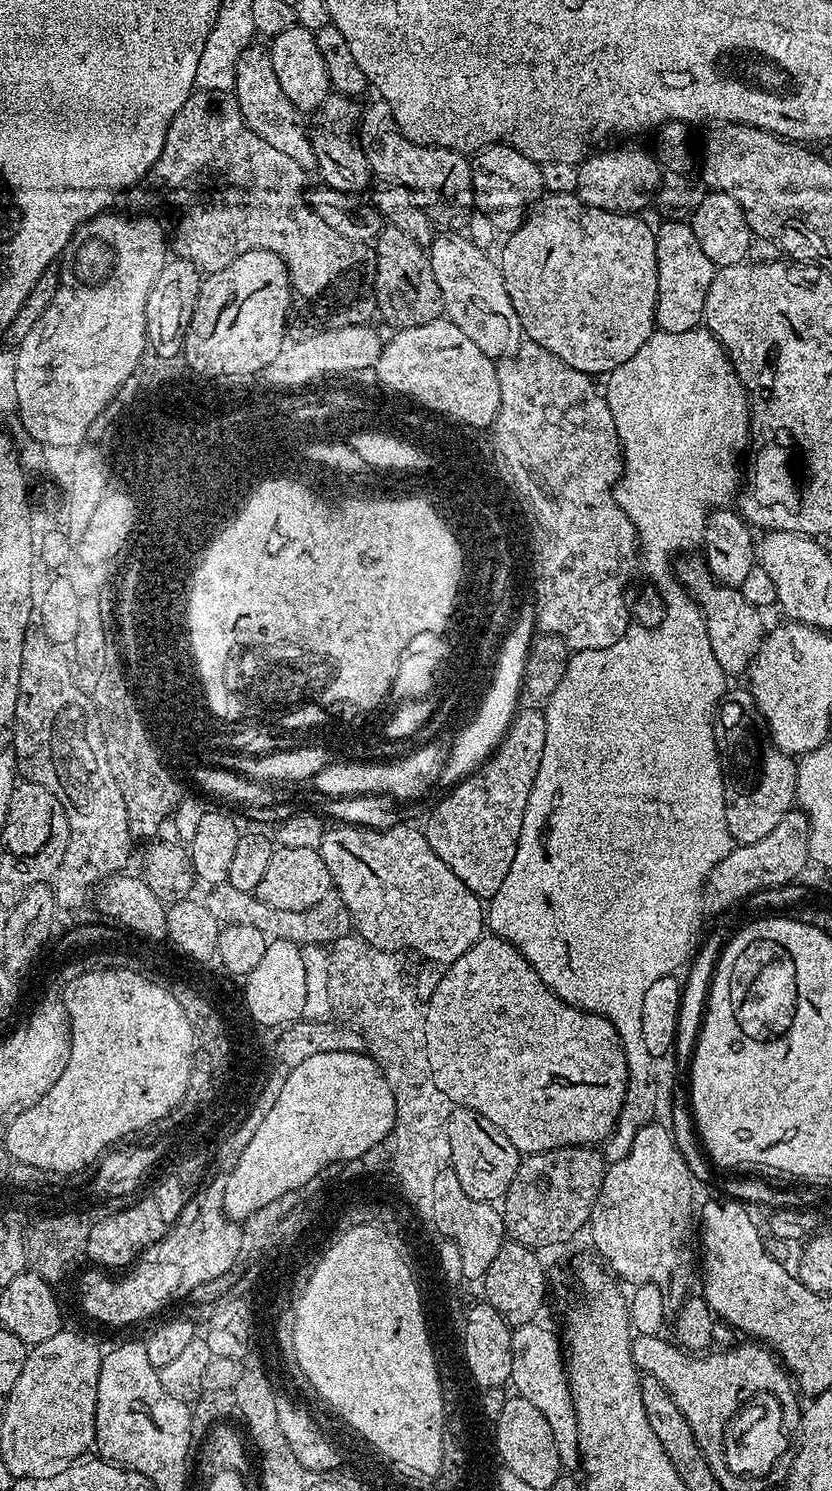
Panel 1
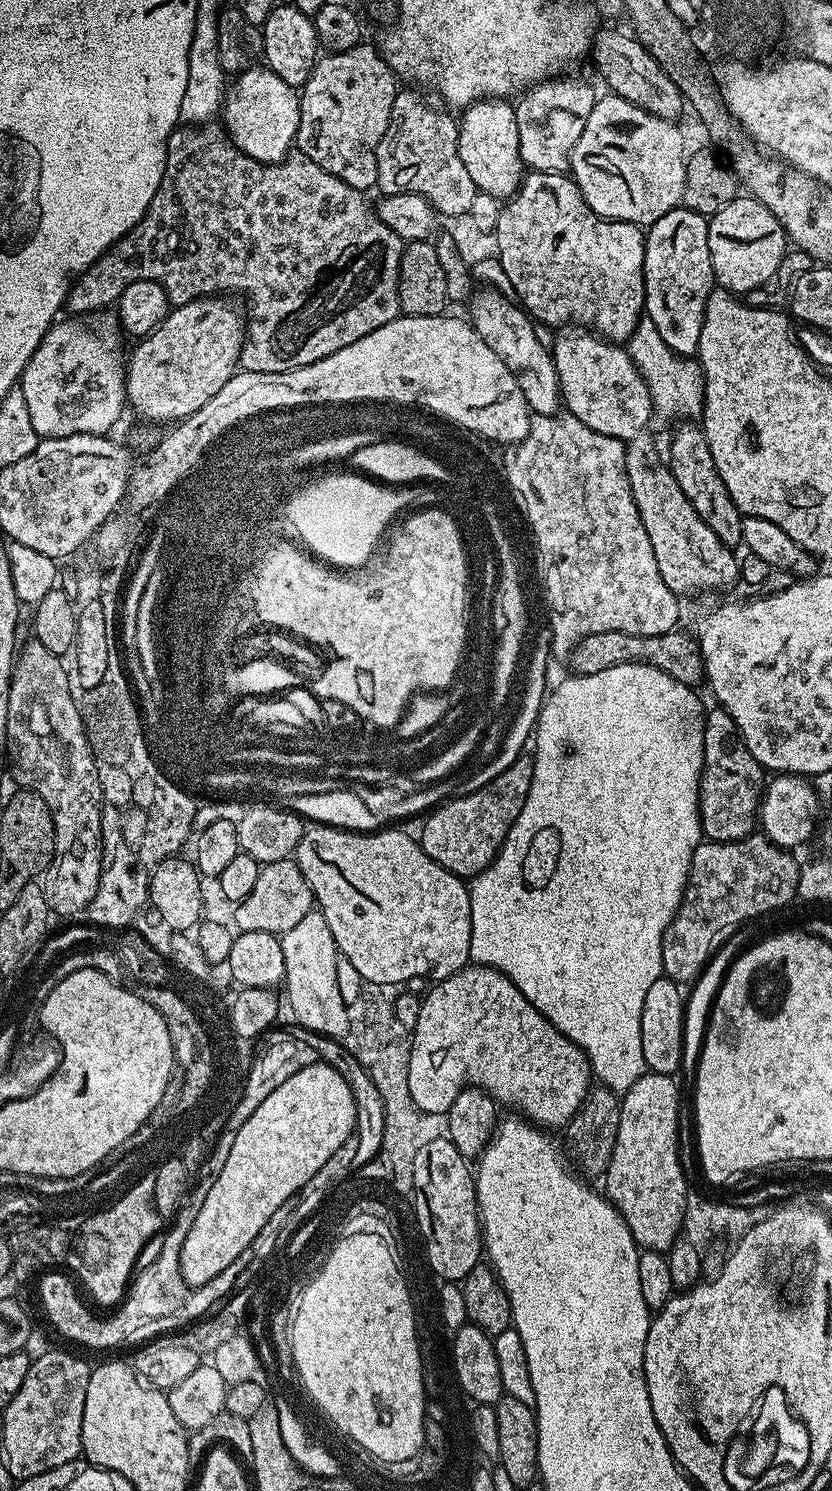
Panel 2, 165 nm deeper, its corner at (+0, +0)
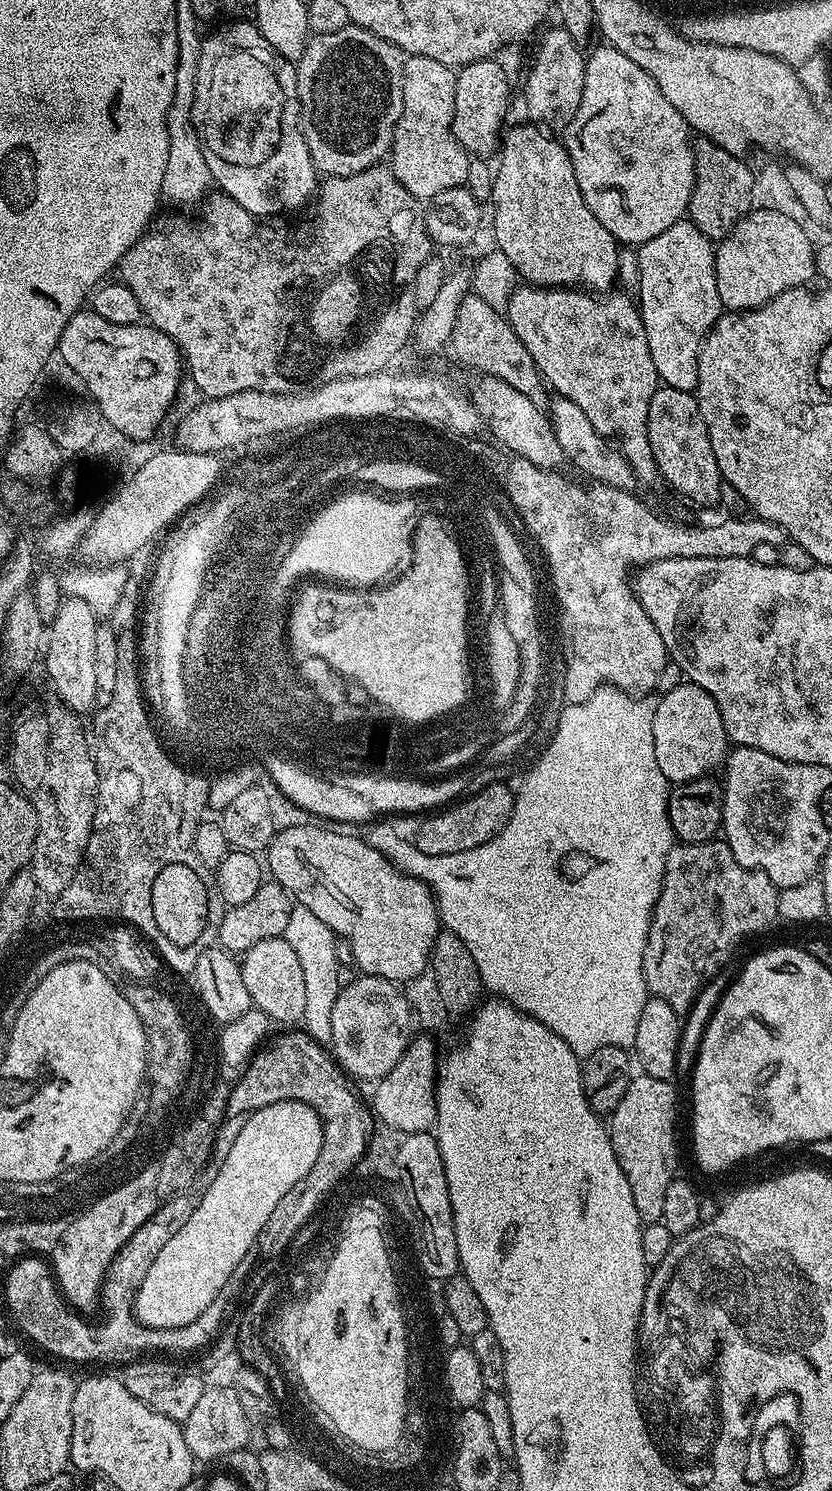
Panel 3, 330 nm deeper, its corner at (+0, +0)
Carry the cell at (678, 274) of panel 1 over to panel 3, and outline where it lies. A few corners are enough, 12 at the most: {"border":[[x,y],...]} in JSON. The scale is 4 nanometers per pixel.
{"border":[[670,222],[634,256],[657,377],[695,393],[694,350],[722,305],[712,244]]}

